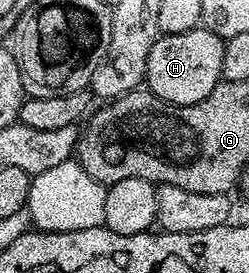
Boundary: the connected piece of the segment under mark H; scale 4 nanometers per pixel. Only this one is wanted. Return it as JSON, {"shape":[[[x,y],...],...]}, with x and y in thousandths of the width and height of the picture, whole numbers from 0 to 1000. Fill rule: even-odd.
{"shape":[[[823,95],[739,110],[739,125],[651,125],[594,198],[582,319],[679,381],[755,388],[835,359],[892,293],[904,143]]]}

